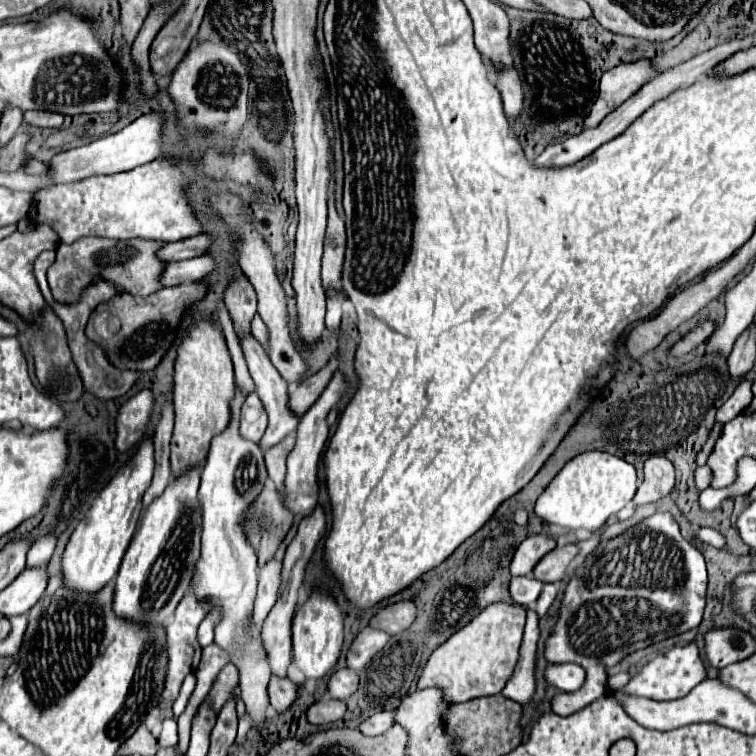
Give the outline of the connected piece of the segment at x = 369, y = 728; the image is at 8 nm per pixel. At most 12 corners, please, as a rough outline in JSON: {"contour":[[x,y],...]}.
{"contour":[[395,710],[377,712],[359,726],[367,736],[379,736],[395,724]]}

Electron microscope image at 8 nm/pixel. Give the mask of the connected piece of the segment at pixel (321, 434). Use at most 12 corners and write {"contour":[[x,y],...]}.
{"contour":[[343,376],[301,416],[287,456],[281,502],[305,520],[317,506],[317,464],[329,434],[325,416]]}

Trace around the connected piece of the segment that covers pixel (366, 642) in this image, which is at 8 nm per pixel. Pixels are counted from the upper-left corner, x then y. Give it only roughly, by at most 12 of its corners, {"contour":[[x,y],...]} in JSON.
{"contour":[[363,628],[347,654],[347,666],[363,670],[391,634]]}

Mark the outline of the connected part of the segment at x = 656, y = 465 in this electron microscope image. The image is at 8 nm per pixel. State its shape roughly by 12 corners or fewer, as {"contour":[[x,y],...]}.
{"contour":[[663,456],[645,462],[645,480],[633,504],[659,502],[675,488],[673,464]]}

